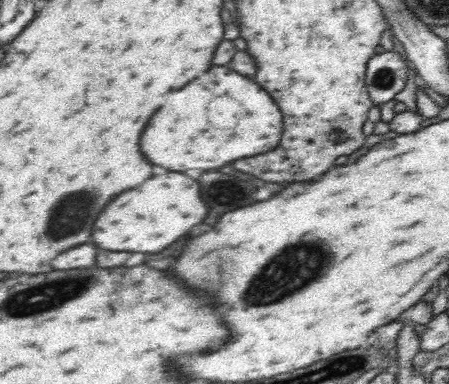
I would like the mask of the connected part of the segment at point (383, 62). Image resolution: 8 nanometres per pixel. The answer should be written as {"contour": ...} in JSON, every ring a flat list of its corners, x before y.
{"contour":[[385,51,374,54,367,64,365,81,372,100,380,105,393,100,394,96,404,88,408,78,410,66,404,55]]}

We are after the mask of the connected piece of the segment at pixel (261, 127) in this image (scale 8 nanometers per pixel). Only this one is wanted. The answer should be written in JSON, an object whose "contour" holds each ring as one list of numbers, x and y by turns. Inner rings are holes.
{"contour":[[214,66,206,74,202,72,198,76,194,74,196,72,184,74,184,78,176,78,178,80,176,84,160,82,162,110,154,114,154,120,148,122,142,134,142,154,148,156,152,164,158,164,176,172,186,172,192,168,214,170,240,158,250,158,250,156,270,152,280,144,285,131,284,115,280,112,278,104,272,100,272,96,266,90,262,90,258,82,226,66]]}

